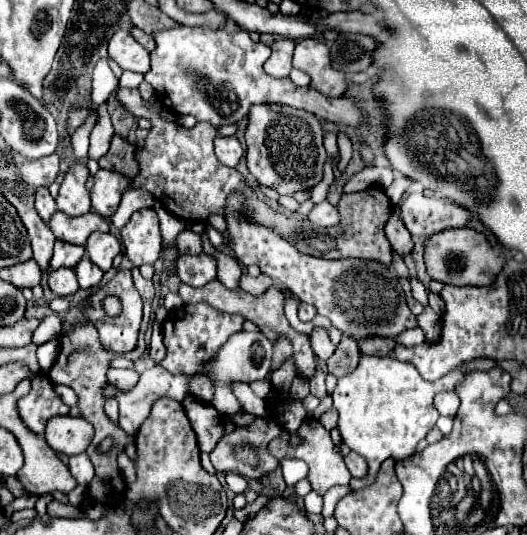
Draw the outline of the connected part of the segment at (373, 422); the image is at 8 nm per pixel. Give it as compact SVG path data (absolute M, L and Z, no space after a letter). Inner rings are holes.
M362 357L358 369L338 379L332 393L334 409L340 415L338 431L342 441L370 465L370 475L366 481L352 481L350 487L360 489L374 481L384 459L402 461L414 455L418 443L428 435L438 419L438 411L432 405L434 395L438 391L454 389L468 371L488 371L492 367L496 367L496 361L470 361L470 369L458 369L458 373L448 373L440 381L430 383L422 379L414 365L402 363L394 357Z

